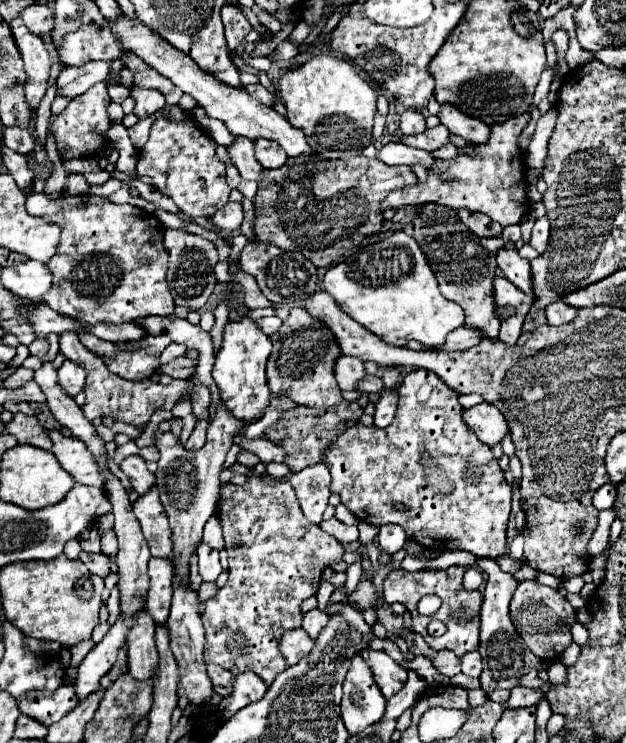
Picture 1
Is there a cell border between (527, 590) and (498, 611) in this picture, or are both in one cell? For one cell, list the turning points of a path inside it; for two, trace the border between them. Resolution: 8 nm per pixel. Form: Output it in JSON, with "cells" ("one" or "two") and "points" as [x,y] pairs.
{"cells":"two","points":[[519,583],[510,601],[510,619],[520,637],[530,648],[530,651],[535,656],[545,659],[545,662],[548,663]]}

